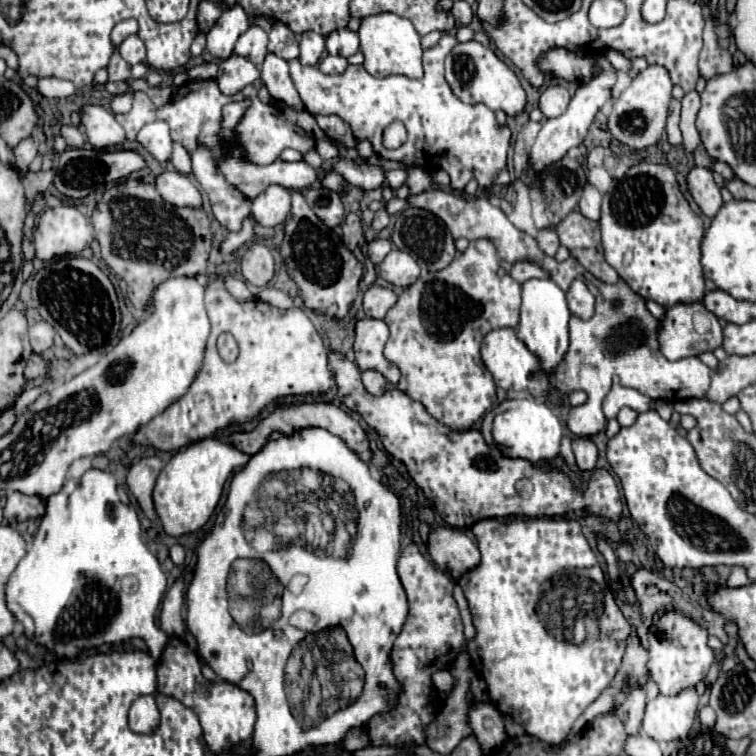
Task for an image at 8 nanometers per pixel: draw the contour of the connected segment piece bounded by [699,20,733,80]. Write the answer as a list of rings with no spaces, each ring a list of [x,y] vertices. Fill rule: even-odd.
[[[713,20],[705,22],[703,50],[699,54],[699,70],[705,80],[713,78],[715,74],[725,74],[733,70],[733,58],[725,48],[719,46],[719,38],[717,38]]]

